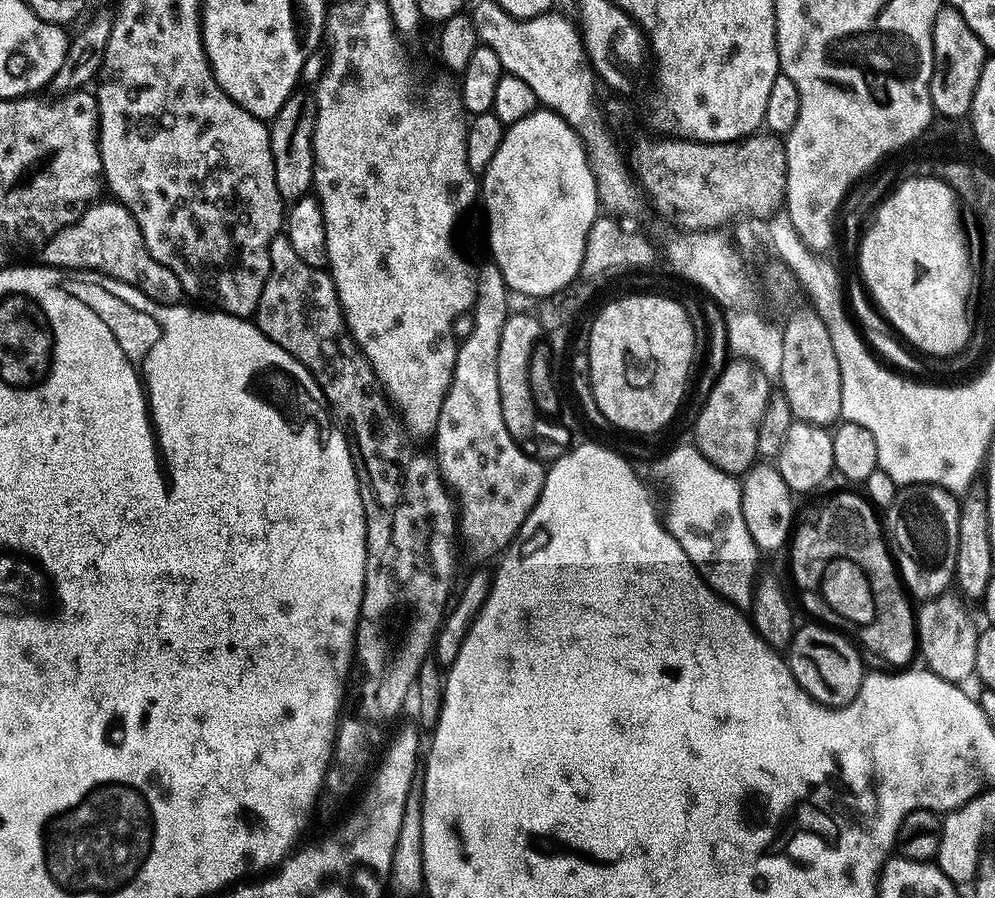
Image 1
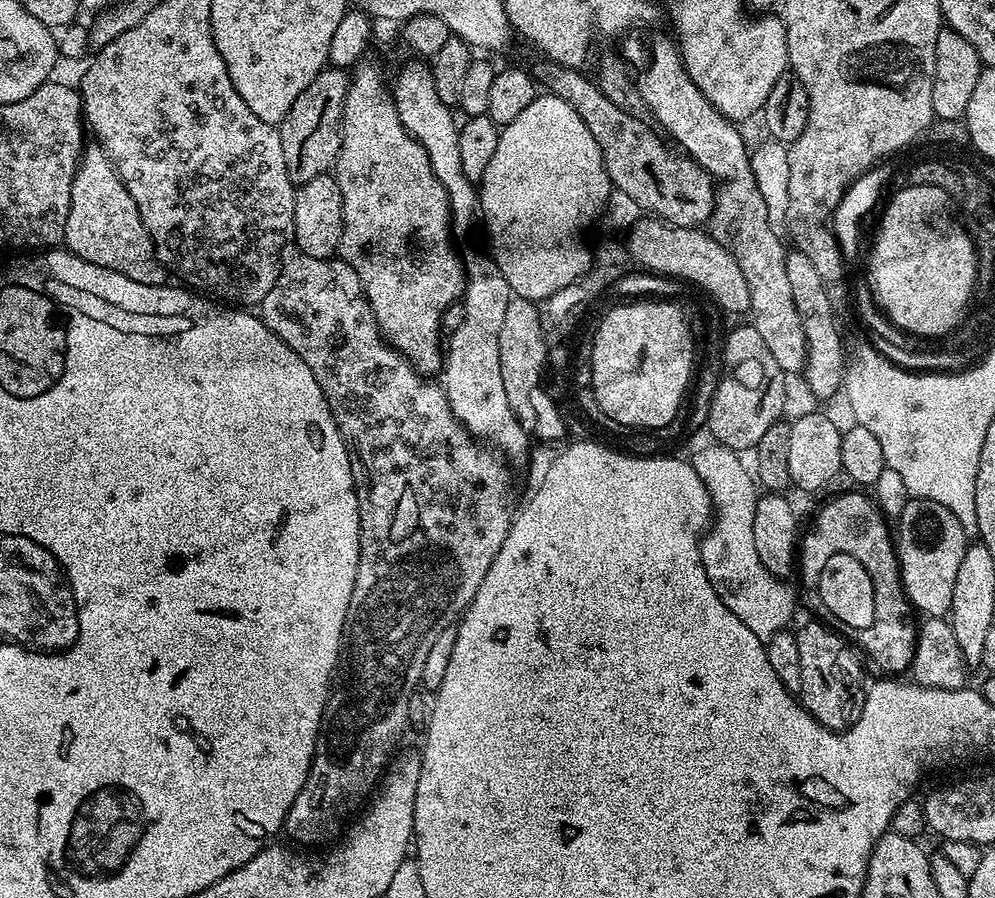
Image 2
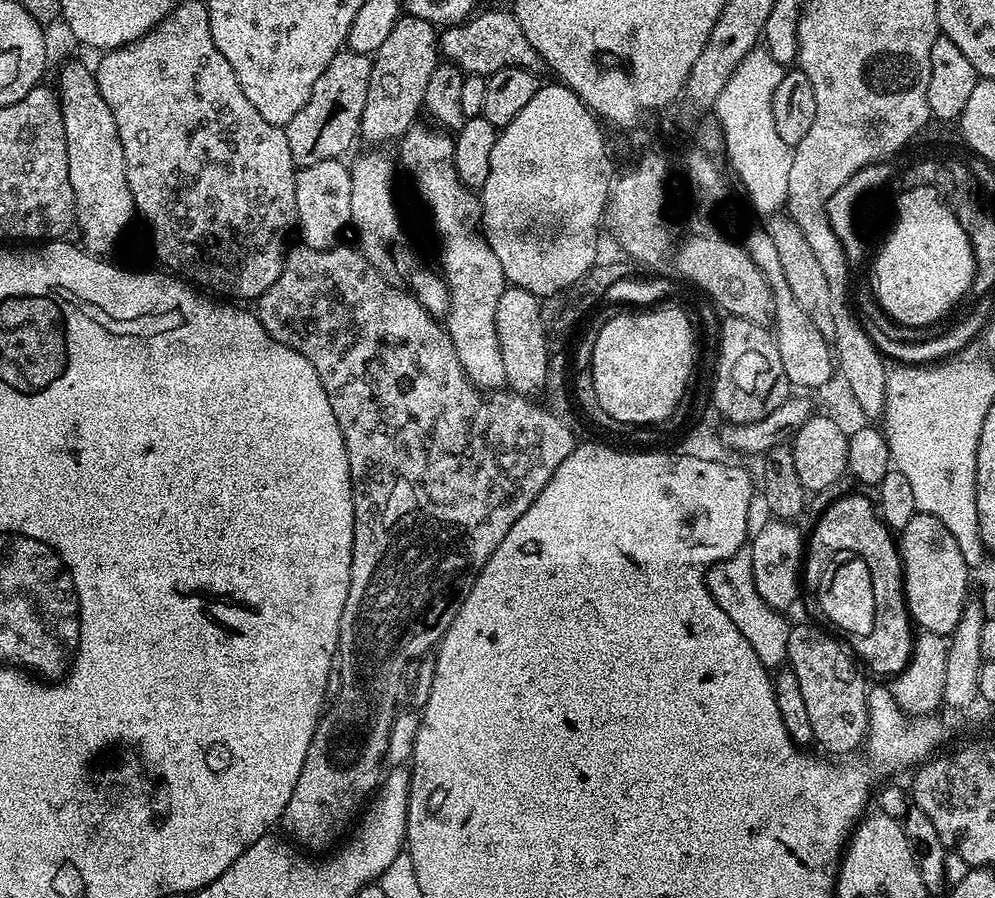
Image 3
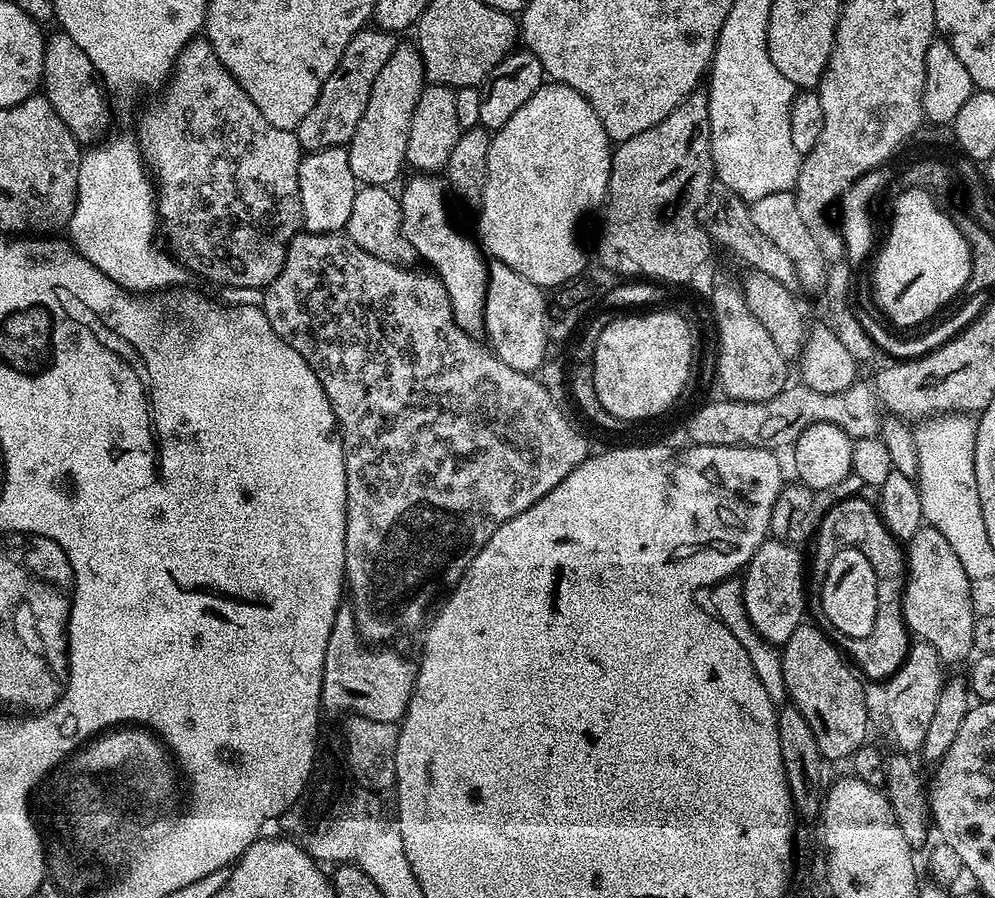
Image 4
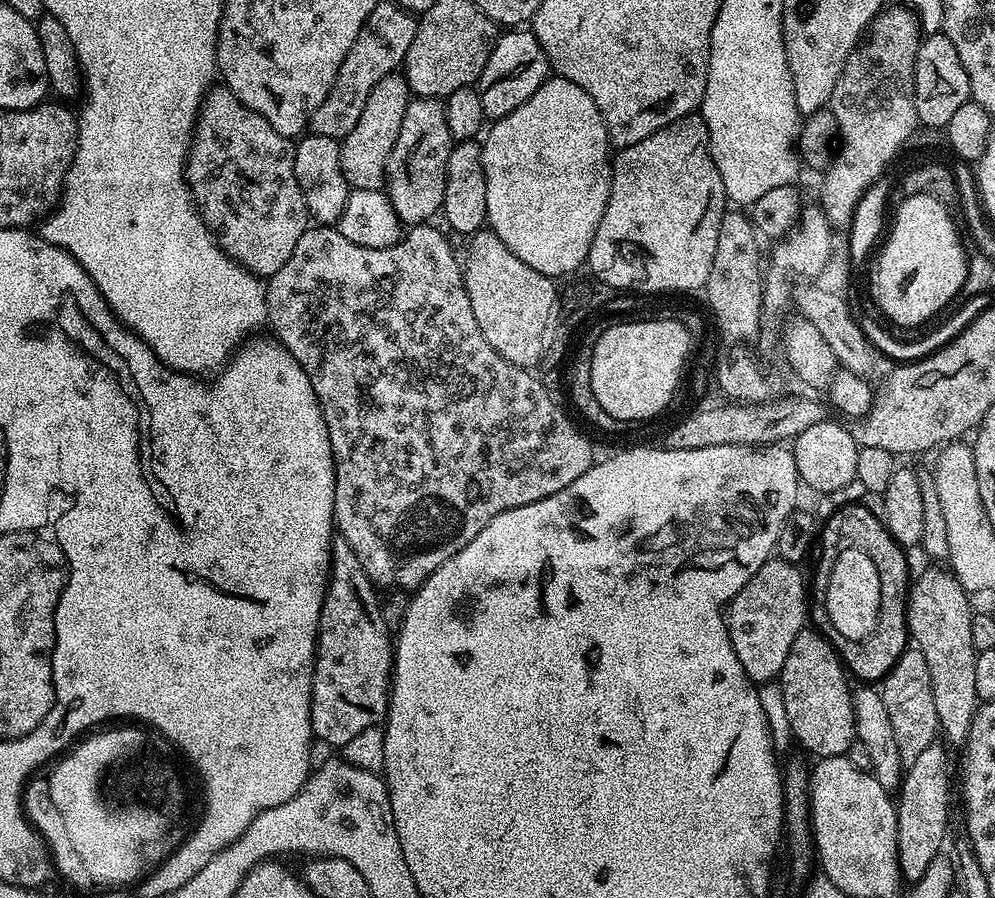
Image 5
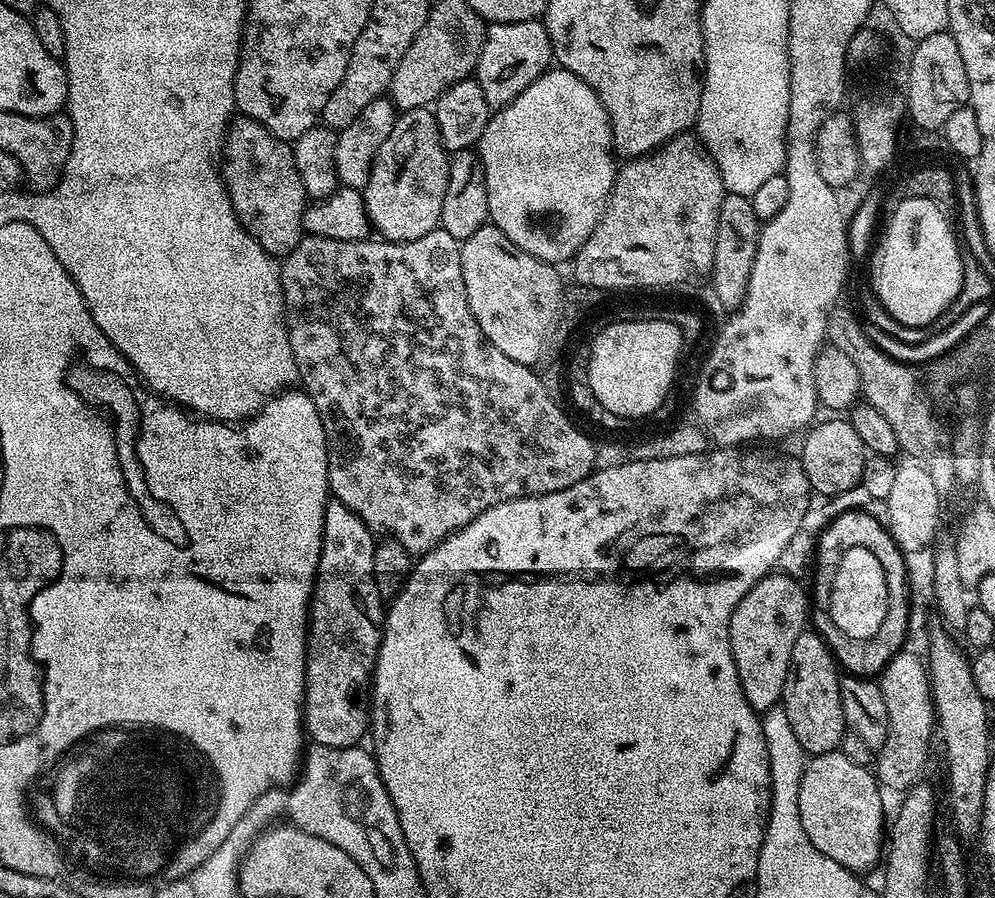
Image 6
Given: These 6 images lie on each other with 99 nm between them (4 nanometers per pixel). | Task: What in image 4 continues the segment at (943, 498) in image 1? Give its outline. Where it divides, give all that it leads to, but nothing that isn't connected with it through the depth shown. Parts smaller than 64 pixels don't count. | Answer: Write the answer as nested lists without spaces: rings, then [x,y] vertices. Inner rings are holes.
[[[922,526],[914,538],[906,542],[906,559],[908,562],[908,580],[904,583],[904,620],[908,631],[916,640],[925,640],[934,650],[938,650],[938,658],[946,666],[960,664],[973,655],[972,639],[974,638],[974,622],[976,614],[971,608],[971,584],[966,570],[962,570],[962,562],[958,562],[950,542],[938,534],[938,530]]]

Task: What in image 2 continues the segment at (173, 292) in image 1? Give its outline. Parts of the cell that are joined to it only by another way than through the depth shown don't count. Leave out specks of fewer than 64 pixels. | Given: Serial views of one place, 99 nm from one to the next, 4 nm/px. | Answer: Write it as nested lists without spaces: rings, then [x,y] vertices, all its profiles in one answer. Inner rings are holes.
[[[96,142],[85,147],[76,177],[72,183],[70,214],[64,227],[63,247],[94,266],[102,266],[134,278],[146,286],[165,283],[166,269],[158,258],[154,242],[130,198],[130,190],[122,182],[110,158]]]

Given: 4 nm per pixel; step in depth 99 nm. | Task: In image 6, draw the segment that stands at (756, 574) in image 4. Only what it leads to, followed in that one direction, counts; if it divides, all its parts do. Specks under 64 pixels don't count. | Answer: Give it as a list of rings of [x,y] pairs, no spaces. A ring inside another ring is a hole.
[[[773,570],[732,611],[730,650],[742,682],[742,694],[746,694],[746,702],[750,702],[757,714],[770,711],[784,699],[790,653],[794,651],[794,642],[798,642],[798,634],[806,631],[810,620],[810,596],[807,591],[804,593],[804,586],[801,581]]]

